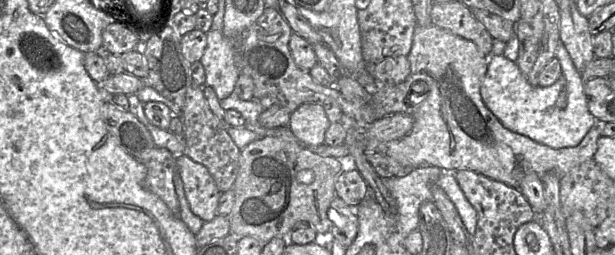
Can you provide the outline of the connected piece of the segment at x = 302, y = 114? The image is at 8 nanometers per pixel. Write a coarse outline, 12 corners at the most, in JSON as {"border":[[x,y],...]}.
{"border":[[308,102],[288,124],[305,144],[324,144],[330,122],[322,104]]}

